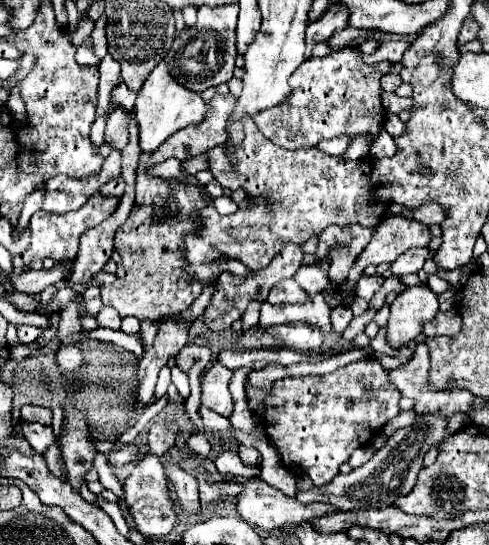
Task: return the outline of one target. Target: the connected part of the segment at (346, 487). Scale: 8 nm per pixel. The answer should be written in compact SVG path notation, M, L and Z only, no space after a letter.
M426 413L416 417L416 421L410 427L398 429L386 445L374 453L374 457L358 467L352 469L350 475L336 475L336 479L324 487L312 487L308 491L298 491L296 499L302 503L308 501L322 501L334 505L338 511L352 511L352 509L368 509L368 507L386 507L394 505L400 497L408 495L418 479L418 473L422 469L422 457L432 447L440 445L446 437L448 429L448 417L442 413Z

